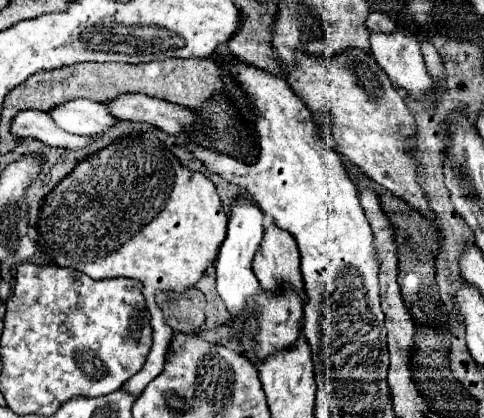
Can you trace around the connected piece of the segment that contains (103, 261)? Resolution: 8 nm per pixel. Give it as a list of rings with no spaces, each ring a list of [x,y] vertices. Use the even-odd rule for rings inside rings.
[[[140,132],[120,138],[100,152],[78,162],[66,180],[60,180],[56,188],[42,200],[40,216],[36,222],[36,232],[42,242],[40,254],[52,260],[56,266],[72,266],[84,272],[90,278],[132,278],[144,284],[146,308],[150,312],[150,324],[153,329],[152,346],[148,360],[140,374],[132,376],[124,384],[124,392],[130,396],[140,396],[144,388],[162,372],[164,354],[172,338],[172,328],[164,324],[160,308],[156,308],[154,294],[158,290],[176,290],[182,292],[196,284],[206,268],[216,260],[218,248],[224,240],[228,216],[222,210],[222,200],[216,192],[216,186],[206,174],[192,172],[176,160],[170,150],[152,134]]]

